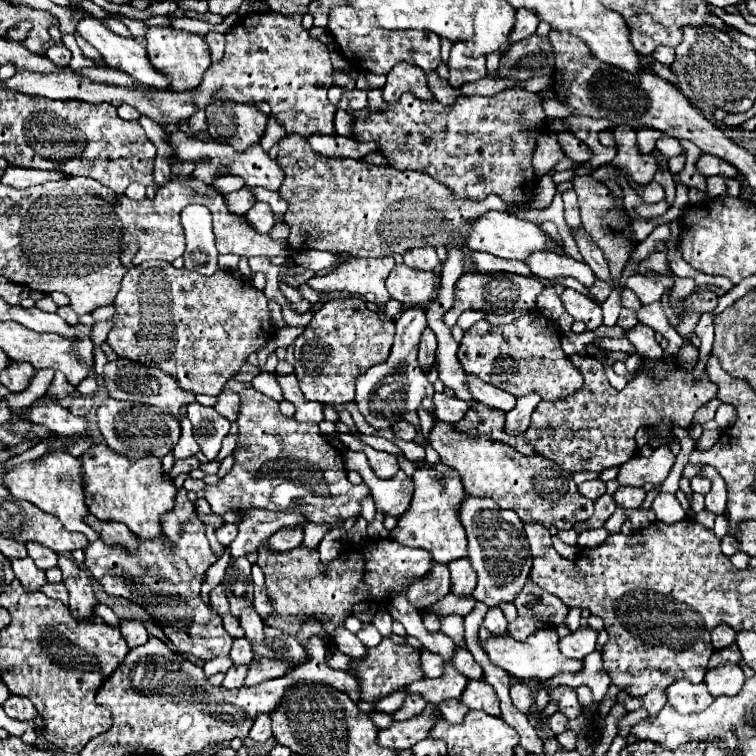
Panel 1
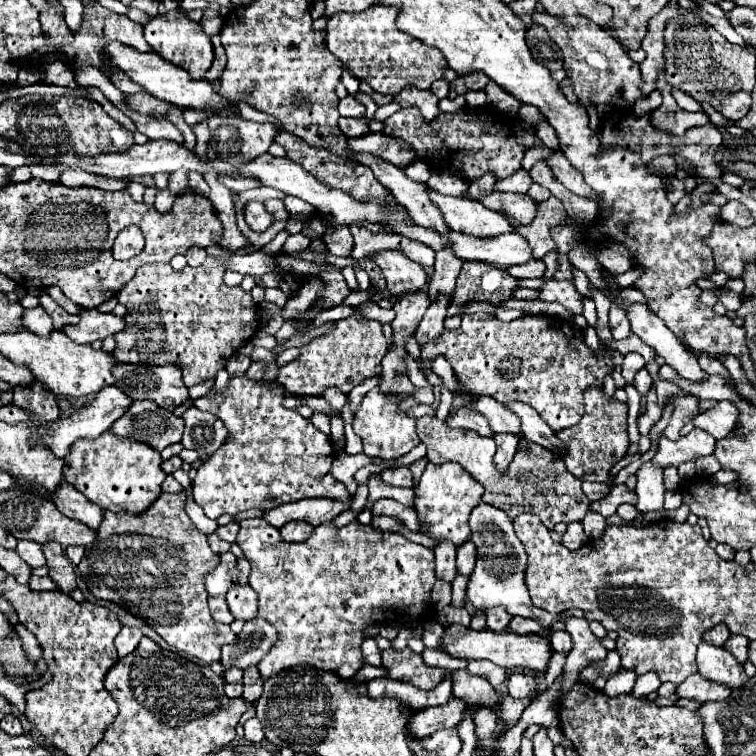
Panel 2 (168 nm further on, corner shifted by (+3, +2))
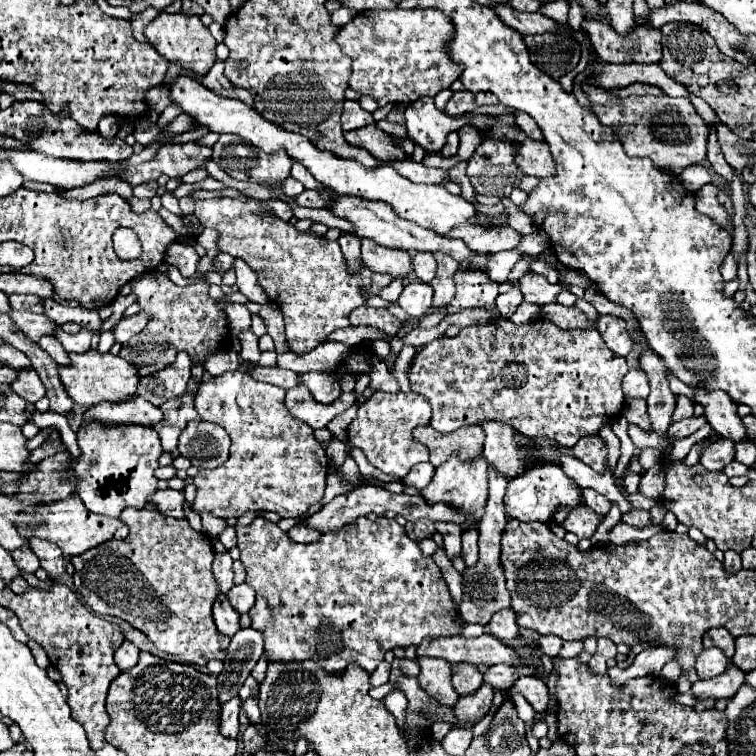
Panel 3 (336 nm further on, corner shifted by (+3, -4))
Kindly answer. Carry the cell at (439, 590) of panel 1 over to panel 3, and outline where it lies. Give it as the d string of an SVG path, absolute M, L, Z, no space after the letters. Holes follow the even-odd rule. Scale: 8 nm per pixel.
M437 522L437 530L443 534L443 544L445 544L445 554L449 560L457 558L461 552L461 526L451 524L451 522Z

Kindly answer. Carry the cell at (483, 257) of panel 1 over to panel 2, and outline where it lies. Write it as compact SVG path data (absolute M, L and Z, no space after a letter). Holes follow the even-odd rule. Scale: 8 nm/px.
M531 260L531 262L525 262L525 264L519 264L519 266L513 266L509 268L507 272L515 278L543 278L545 274L545 262L543 260Z

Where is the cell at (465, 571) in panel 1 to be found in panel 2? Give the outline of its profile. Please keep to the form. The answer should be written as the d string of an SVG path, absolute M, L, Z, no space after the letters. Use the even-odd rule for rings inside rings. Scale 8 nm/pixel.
M467 540L457 548L457 572L469 576L473 568L475 568L475 546L471 540Z

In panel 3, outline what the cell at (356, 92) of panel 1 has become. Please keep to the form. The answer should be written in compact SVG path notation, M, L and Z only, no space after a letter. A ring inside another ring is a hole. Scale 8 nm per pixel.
M345 100L345 106L343 106L343 114L341 114L341 126L343 130L355 130L355 128L363 128L363 126L369 126L373 124L373 116L371 112L363 110L357 102L353 100Z

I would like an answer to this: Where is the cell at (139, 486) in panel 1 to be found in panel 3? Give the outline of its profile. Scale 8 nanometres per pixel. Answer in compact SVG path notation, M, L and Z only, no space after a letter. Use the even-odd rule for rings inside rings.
M83 424L77 432L77 442L81 448L81 456L75 460L75 466L73 466L73 474L77 476L75 494L81 498L81 502L85 504L85 508L89 512L103 514L103 516L119 516L119 512L127 506L143 508L147 504L149 496L153 496L157 492L159 480L155 478L153 472L159 468L157 460L163 454L163 450L161 450L161 440L153 428L145 428L145 426L103 428L99 424Z

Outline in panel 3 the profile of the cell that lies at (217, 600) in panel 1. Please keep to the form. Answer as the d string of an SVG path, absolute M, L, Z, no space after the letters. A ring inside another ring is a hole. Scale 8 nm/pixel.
M219 594L217 600L215 600L215 604L213 604L213 618L215 618L217 630L221 634L225 634L225 636L233 636L233 632L237 632L241 628L239 626L239 616L233 610L233 606L229 604L225 594Z

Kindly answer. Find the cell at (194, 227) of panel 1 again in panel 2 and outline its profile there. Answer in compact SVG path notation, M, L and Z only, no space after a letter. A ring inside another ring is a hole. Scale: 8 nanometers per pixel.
M191 246L191 248L187 250L185 258L187 258L187 264L189 264L189 266L201 266L201 262L207 258L207 252L205 252L205 248L201 248L201 246Z

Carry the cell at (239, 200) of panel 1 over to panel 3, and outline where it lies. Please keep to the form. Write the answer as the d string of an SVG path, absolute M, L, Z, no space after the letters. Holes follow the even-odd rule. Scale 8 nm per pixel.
M305 190L303 194L299 194L299 196L295 198L295 204L299 204L299 206L309 206L309 208L327 209L331 206L331 200L321 196L318 192L315 192L315 190Z

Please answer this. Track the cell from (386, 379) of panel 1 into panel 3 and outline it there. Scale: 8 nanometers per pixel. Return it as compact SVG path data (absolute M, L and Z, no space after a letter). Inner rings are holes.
M409 282L403 288L397 304L411 318L419 318L431 308L431 298L433 298L433 290L431 290L429 284L425 284L425 282Z

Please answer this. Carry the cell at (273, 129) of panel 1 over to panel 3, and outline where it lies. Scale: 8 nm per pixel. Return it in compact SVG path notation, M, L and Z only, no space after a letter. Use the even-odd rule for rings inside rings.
M217 60L215 66L203 76L203 84L211 90L211 92L217 92L219 96L229 96L229 98L237 98L237 100L243 100L245 104L253 106L253 96L247 92L247 90L241 90L237 86L233 86L225 74L223 74L223 66L225 62L223 60Z

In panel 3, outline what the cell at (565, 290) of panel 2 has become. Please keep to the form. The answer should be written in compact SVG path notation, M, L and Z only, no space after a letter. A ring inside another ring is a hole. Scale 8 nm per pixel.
M537 274L521 276L519 278L519 288L521 288L523 296L525 296L525 302L537 304L537 306L555 302L559 292L563 290L563 286L559 282L557 284L549 284L545 280L545 276L537 276Z

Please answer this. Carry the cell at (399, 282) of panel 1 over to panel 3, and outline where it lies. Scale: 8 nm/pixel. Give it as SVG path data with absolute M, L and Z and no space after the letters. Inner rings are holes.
M361 238L361 260L373 272L385 272L393 278L407 280L413 266L409 252L397 252L395 248L385 248L373 240Z

